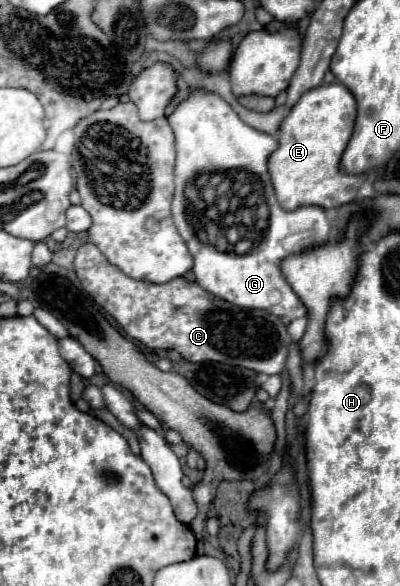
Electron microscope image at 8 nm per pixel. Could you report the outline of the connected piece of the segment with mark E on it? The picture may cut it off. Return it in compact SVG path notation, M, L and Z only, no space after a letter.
M340 82L316 86L300 96L278 128L278 148L268 156L268 172L282 208L300 206L340 208L356 198L366 176L348 176L340 172L340 156L352 136L356 118L356 100Z

